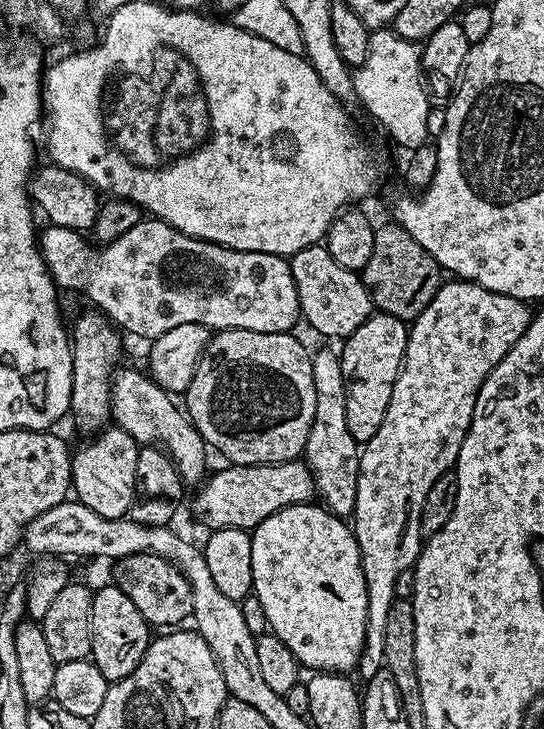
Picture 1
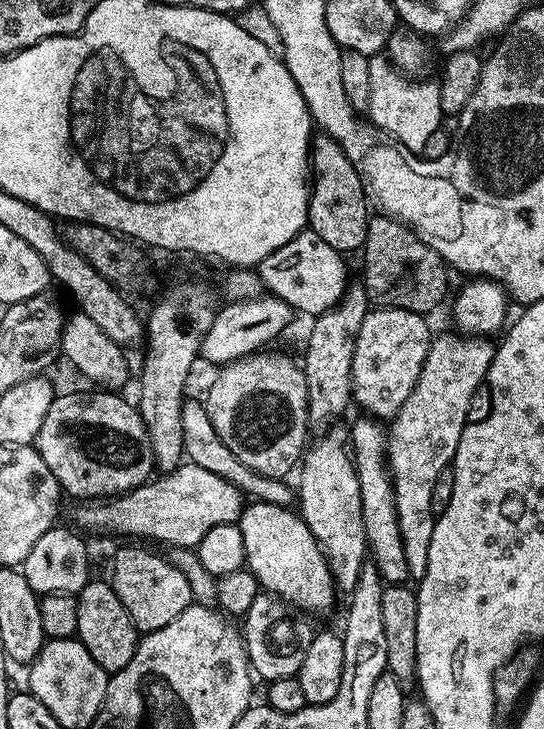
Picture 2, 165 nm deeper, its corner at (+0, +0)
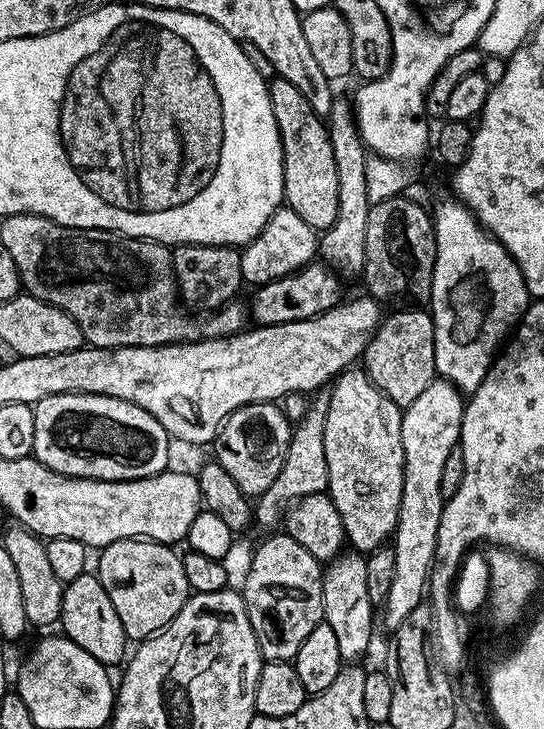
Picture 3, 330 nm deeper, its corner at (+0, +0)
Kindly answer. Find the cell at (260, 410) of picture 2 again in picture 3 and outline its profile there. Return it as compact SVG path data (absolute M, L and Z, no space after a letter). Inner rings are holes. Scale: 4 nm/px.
M269 402L242 406L224 419L223 426L216 434L214 441L214 449L216 448L215 463L220 464L222 470L226 470L226 474L230 474L230 478L234 478L234 482L238 482L238 486L244 491L245 496L249 498L258 497L266 490L270 490L274 478L278 478L278 470L282 470L282 462L286 458L286 450L292 437L292 430L293 425L284 415L283 407L279 403Z

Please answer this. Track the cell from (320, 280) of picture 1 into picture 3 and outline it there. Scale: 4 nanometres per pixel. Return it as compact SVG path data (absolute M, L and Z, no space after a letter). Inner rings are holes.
M281 206L266 222L266 226L254 237L249 244L243 245L240 252L240 269L245 281L252 286L269 284L272 280L281 280L291 272L305 268L313 263L318 256L317 229L306 226L298 214L287 206Z

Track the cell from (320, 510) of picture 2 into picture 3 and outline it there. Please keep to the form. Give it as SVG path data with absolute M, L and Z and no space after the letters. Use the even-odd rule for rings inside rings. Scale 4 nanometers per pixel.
M355 550L341 551L335 560L324 568L322 582L323 623L334 630L338 641L338 654L341 661L360 662L372 644L372 611L374 605L366 587L367 559Z

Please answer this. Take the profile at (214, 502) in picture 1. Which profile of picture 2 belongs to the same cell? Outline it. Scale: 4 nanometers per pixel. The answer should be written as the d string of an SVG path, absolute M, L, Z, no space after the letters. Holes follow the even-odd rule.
M184 462L173 472L157 475L122 496L84 502L79 507L75 527L85 533L121 532L124 536L149 536L160 544L176 544L172 546L192 550L206 538L206 530L237 523L244 513L246 497L226 482L226 478L218 478L218 474L202 470L202 466Z

